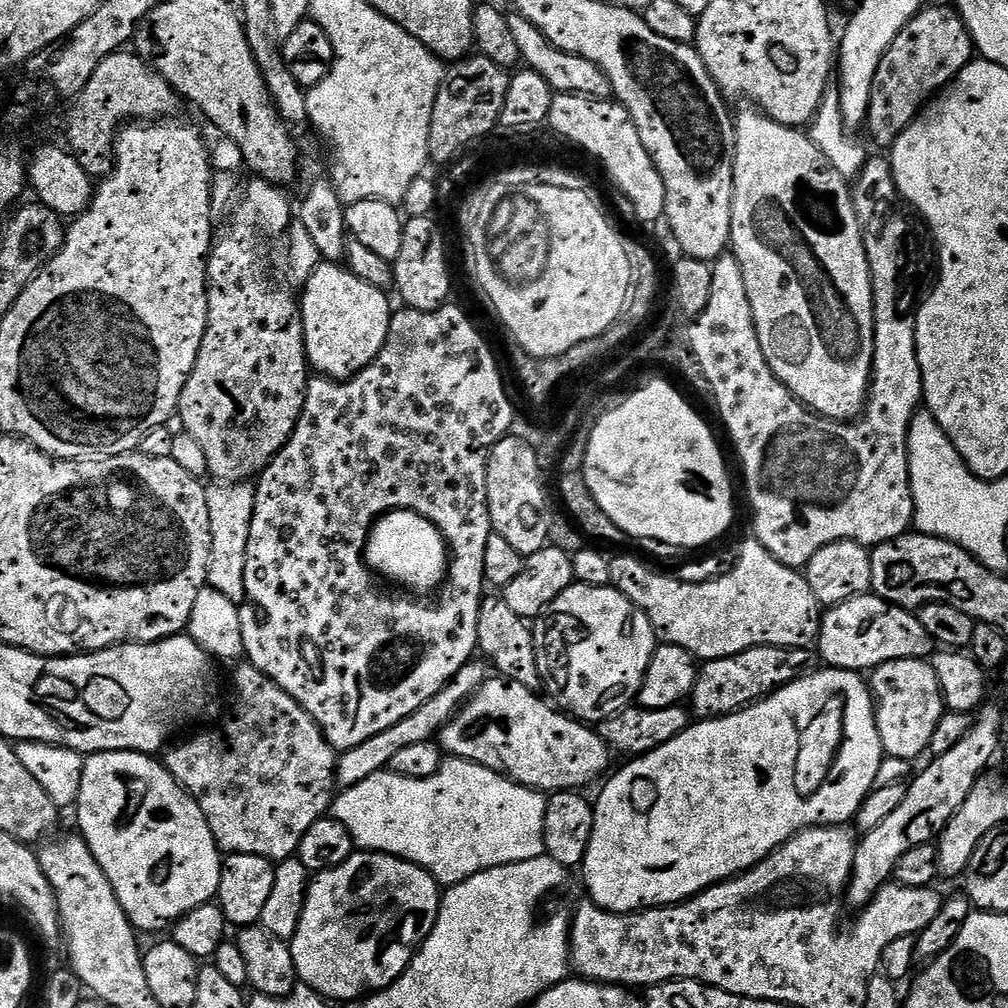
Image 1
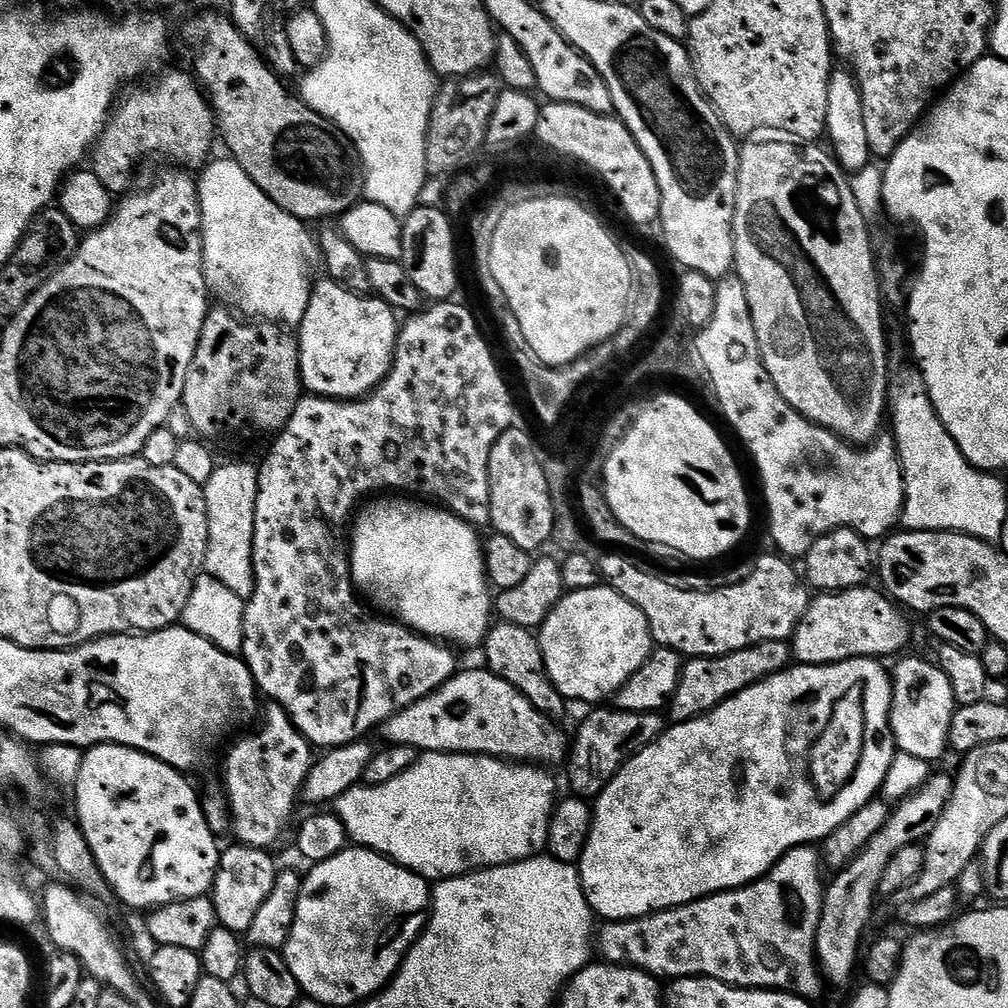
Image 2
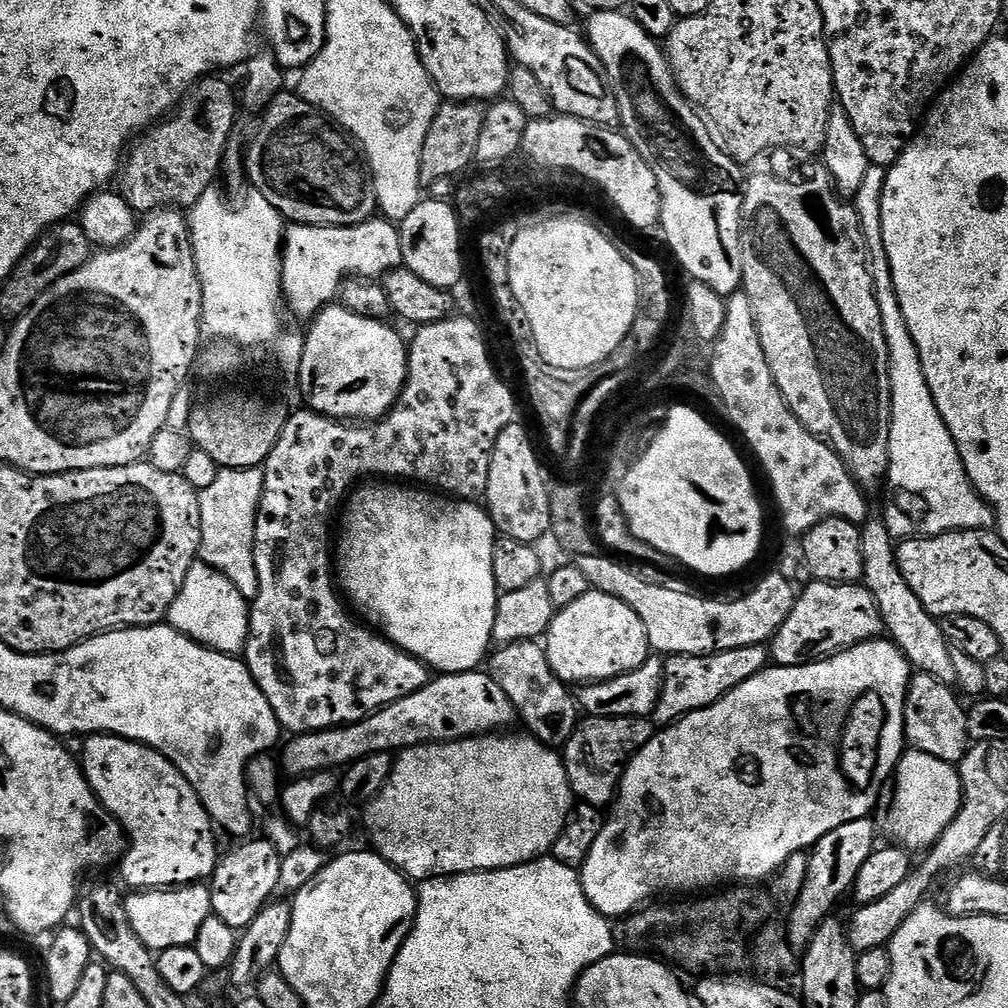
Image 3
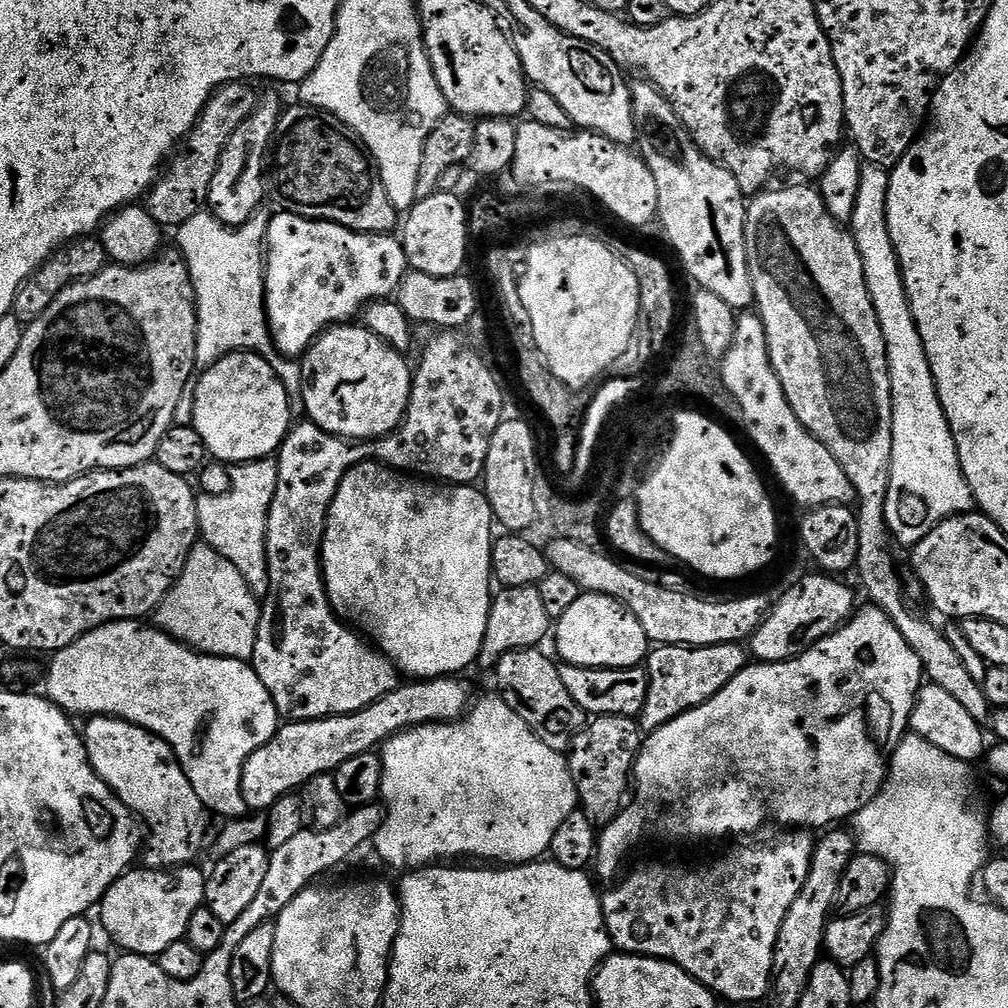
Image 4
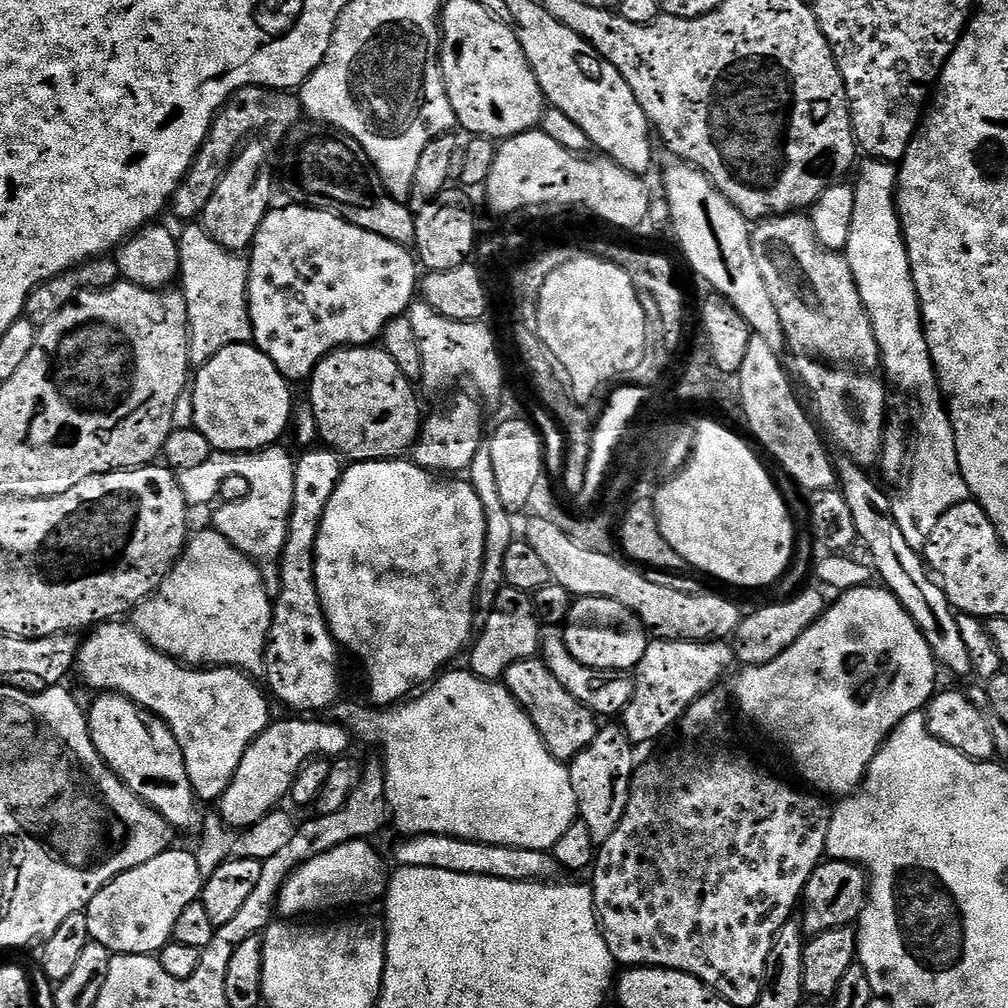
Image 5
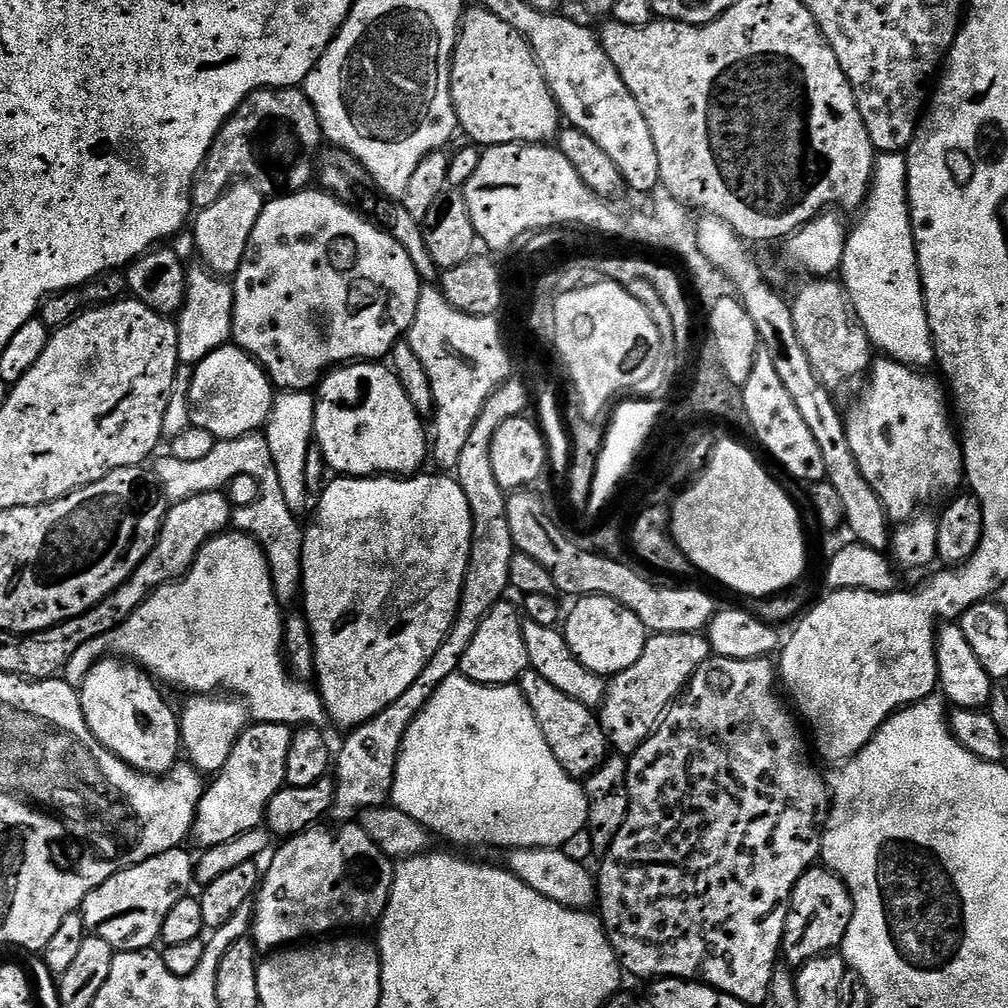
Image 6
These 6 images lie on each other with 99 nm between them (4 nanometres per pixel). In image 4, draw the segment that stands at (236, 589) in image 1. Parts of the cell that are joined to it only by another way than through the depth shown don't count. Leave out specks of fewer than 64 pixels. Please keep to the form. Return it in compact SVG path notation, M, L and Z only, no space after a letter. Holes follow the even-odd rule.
M275 459L251 460L247 466L231 469L232 488L217 496L197 495L196 509L200 530L199 539L218 555L246 582L257 598L264 597L270 586L270 574L266 562L266 522L270 514L270 502L274 502L274 490L278 486L278 466Z

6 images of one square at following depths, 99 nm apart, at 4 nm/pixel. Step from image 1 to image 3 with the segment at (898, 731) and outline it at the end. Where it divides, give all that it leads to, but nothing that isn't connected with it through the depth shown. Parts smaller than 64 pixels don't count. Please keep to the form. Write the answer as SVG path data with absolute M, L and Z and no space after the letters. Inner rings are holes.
M923 674L913 675L908 682L904 703L904 734L907 743L915 751L925 752L956 766L968 753L970 737L965 705L960 705L961 697L952 691L949 685L938 682L938 678Z

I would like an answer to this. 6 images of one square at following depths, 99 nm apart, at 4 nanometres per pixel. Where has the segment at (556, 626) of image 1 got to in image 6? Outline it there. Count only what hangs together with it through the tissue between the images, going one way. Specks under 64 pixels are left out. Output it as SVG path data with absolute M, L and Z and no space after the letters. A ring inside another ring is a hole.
M582 596L575 601L572 613L567 613L562 631L570 650L591 672L615 674L634 666L642 658L649 633L644 624L626 606L608 596Z

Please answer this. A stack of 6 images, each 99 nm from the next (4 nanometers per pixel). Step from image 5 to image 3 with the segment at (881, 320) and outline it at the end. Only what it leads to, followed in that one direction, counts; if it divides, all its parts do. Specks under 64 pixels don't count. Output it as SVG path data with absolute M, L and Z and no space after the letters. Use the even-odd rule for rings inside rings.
M869 166L866 178L862 178L862 190L854 197L854 207L864 241L868 247L868 266L872 270L872 284L876 287L878 310L882 314L882 330L888 347L888 373L892 387L892 429L888 443L888 475L887 483L892 483L900 491L904 499L904 512L898 505L892 504L888 512L896 520L887 521L888 531L896 538L919 538L922 536L939 536L941 532L955 532L962 528L991 529L994 517L988 503L976 492L976 487L968 480L962 458L958 454L958 446L954 446L954 438L942 418L938 414L938 406L930 394L930 386L926 382L926 374L922 370L920 357L916 355L914 338L906 326L906 318L902 318L902 306L898 306L898 298L894 290L894 282L890 274L890 262L886 258L886 246L882 242L882 194L884 193L884 178L886 172L882 168Z

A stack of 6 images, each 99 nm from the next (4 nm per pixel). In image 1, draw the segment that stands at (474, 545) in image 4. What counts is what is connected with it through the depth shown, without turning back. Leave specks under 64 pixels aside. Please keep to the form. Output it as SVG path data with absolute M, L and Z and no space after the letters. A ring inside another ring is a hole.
M400 508L396 512L387 512L372 525L368 545L364 547L364 559L373 573L384 575L396 584L405 584L409 593L432 594L447 577L450 553L447 540L430 521L416 512Z

